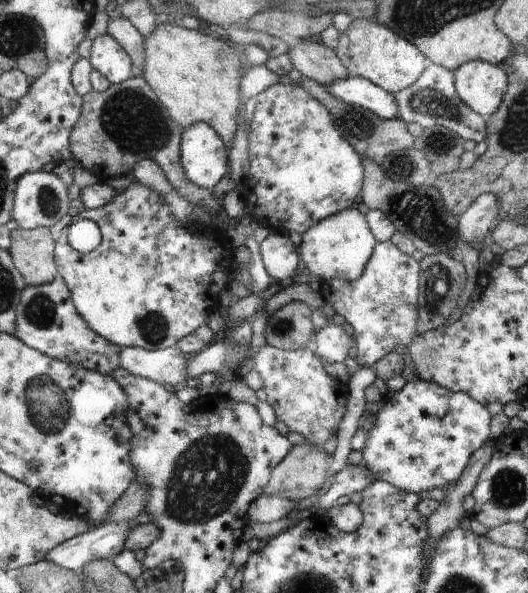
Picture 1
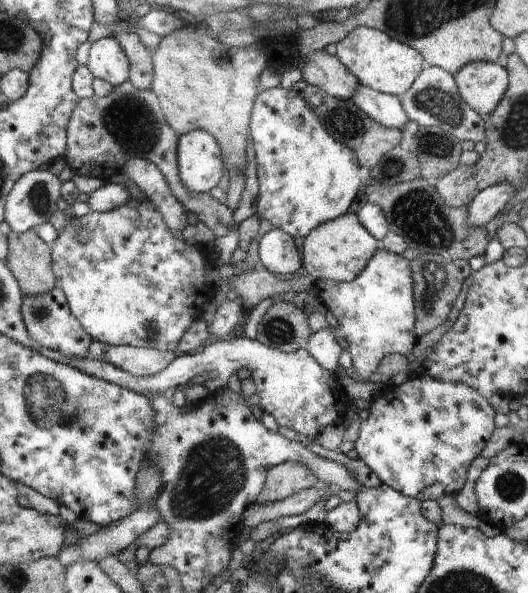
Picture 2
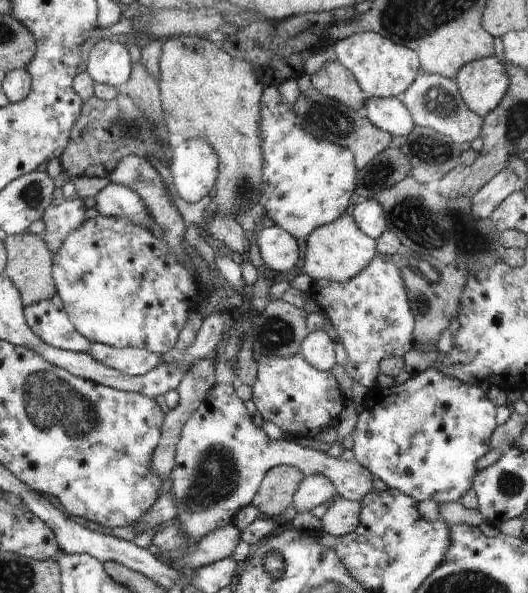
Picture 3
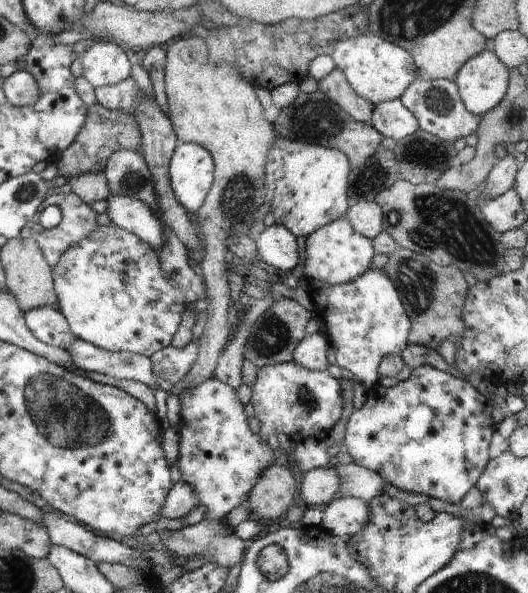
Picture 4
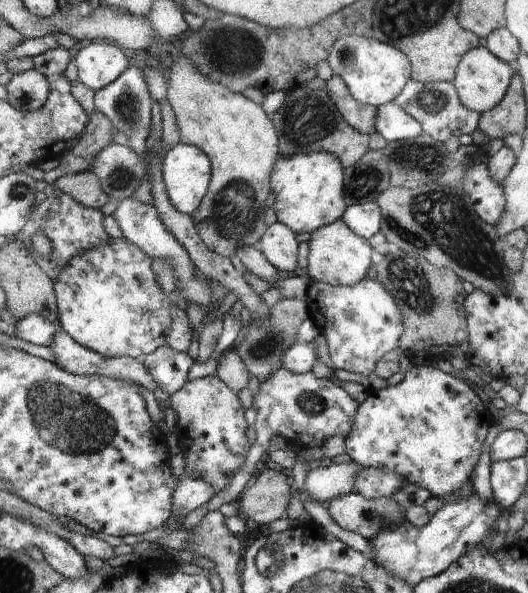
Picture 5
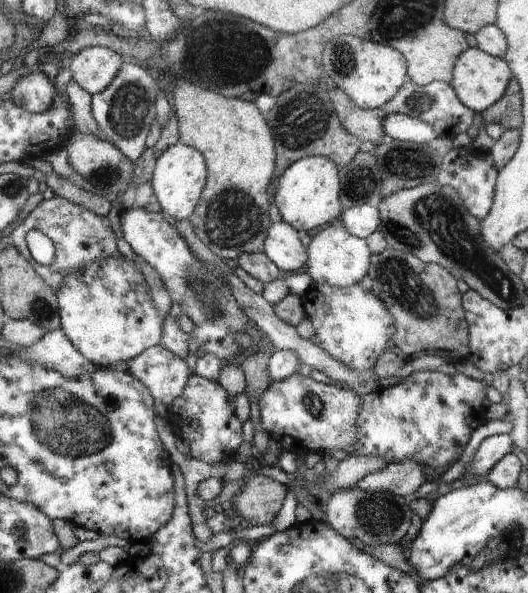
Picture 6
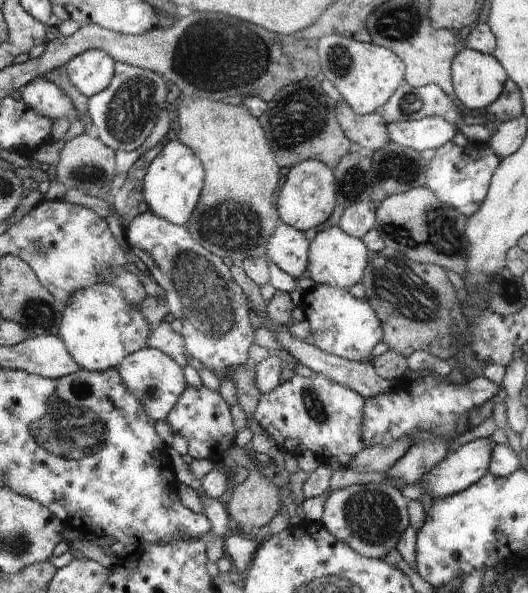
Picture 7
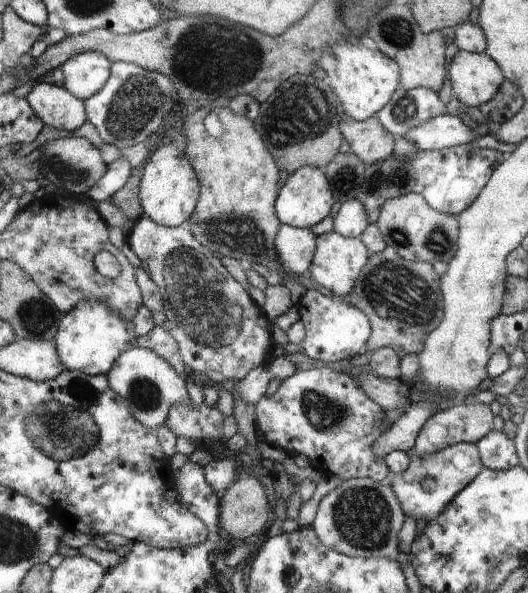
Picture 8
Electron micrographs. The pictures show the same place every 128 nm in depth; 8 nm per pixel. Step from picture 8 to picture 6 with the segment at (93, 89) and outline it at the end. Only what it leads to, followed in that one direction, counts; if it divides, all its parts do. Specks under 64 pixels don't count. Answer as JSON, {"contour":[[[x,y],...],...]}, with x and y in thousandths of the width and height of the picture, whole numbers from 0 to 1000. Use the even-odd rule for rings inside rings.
{"contour":[[[167,79],[136,98],[138,133],[176,160],[189,159],[223,132],[231,106],[231,96],[214,81]]]}

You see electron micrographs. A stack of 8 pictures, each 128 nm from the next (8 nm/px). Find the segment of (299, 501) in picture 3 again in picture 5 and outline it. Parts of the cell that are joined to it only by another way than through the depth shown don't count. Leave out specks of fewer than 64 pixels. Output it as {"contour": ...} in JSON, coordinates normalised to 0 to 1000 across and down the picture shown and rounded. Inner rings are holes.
{"contour":[[[665,777],[587,791],[578,803],[574,828],[583,840],[617,852],[631,840],[670,826],[672,806],[684,782]]]}

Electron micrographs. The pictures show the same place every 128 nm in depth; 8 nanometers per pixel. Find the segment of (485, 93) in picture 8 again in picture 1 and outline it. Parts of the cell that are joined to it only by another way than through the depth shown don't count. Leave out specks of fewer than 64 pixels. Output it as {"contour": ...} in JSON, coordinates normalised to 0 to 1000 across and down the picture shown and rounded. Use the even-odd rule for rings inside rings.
{"contour":[[[900,101],[866,115],[866,160],[909,196],[928,196],[943,185],[958,155],[958,125],[943,111]]]}

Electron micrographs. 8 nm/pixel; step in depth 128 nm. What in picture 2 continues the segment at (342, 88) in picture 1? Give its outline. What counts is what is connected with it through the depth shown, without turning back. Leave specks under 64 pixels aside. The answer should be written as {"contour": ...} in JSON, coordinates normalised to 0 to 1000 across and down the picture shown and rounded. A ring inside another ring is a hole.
{"contour":[[[680,142],[663,167],[723,212],[761,218],[775,204],[761,182],[759,167],[750,160],[725,157],[703,150],[691,142]]]}

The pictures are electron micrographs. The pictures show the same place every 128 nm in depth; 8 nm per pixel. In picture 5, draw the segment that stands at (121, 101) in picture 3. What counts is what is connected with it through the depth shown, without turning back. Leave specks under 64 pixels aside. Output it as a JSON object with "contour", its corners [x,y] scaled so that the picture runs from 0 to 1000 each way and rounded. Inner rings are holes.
{"contour":[[[182,184],[172,192],[172,204],[153,234],[121,260],[108,283],[87,293],[89,307],[106,310],[108,304],[121,295],[176,287],[191,256],[216,241],[216,226],[220,226],[220,216],[214,202]]]}

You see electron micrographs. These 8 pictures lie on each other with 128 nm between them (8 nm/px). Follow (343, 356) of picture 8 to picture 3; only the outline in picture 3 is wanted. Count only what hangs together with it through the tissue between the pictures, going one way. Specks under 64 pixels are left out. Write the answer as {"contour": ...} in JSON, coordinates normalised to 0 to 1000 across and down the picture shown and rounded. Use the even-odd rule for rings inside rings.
{"contour":[[[716,427],[705,444],[659,476],[638,477],[602,470],[591,474],[587,482],[589,503],[606,516],[608,526],[621,535],[652,582],[657,597],[657,607],[652,614],[655,627],[674,644],[705,656],[712,648],[712,636],[718,631],[718,610],[733,600],[765,600],[784,583],[780,572],[786,551],[786,536],[777,523],[773,509],[771,486],[765,479],[754,445],[731,438],[727,430]]]}

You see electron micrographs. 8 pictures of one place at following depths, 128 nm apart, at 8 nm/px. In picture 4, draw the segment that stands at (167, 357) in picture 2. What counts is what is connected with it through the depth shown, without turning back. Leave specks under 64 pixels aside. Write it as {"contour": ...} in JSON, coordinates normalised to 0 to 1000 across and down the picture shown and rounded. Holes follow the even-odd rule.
{"contour":[[[155,572],[144,573],[129,594],[136,597],[148,627],[184,627],[220,639],[267,644],[295,656],[297,637],[280,600],[246,594],[210,594]]]}

